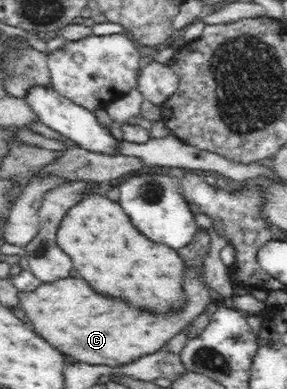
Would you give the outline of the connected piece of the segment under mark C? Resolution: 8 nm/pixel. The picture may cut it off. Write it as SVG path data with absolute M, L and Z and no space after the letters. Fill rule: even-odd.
M186 268L182 294L187 296L187 304L183 304L183 312L159 312L159 316L155 316L155 312L143 312L143 308L137 308L135 304L123 304L123 300L99 296L83 278L71 277L41 284L33 292L19 292L19 304L35 332L76 361L108 367L125 366L162 350L211 303L211 292L202 268Z

